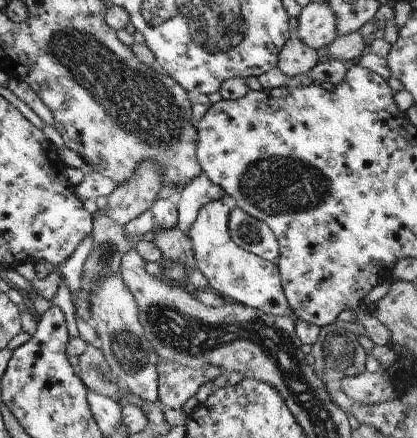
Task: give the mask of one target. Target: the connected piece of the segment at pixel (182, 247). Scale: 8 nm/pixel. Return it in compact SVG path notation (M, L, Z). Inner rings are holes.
M177 227L155 228L153 244L157 246L165 261L181 263L187 269L196 268L189 237Z

